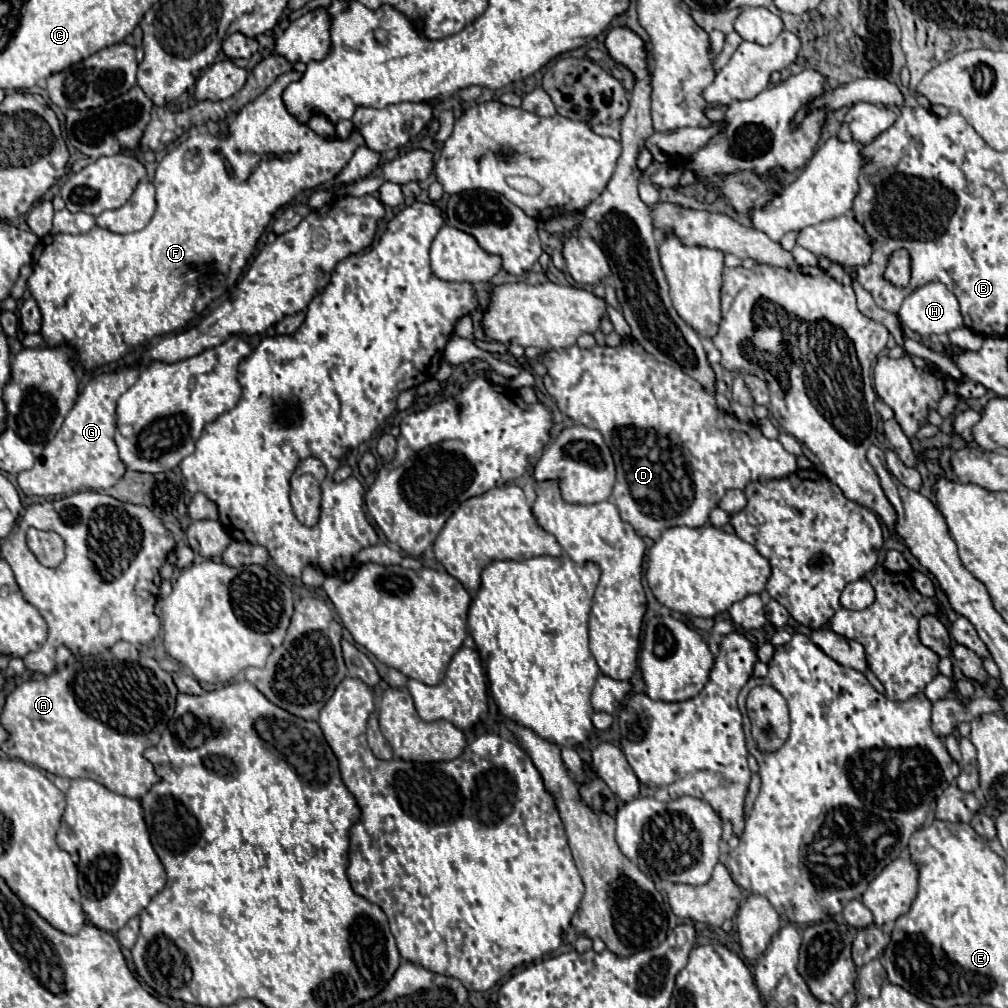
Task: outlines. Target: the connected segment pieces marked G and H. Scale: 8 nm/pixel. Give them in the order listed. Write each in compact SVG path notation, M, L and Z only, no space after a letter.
M141 366L117 368L111 374L99 374L91 378L83 392L79 394L75 406L67 414L63 426L55 434L55 438L45 446L43 454L35 460L31 470L25 470L17 476L19 488L27 496L59 496L73 494L79 490L109 490L117 480L127 472L125 464L119 458L115 446L115 430L117 430L117 398L127 392L131 384L137 382Z
M929 282L909 294L897 312L903 326L919 336L947 334L963 328L957 298L941 282Z

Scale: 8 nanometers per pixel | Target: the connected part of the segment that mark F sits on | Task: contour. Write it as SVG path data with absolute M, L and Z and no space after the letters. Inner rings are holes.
M295 70L281 74L261 96L257 96L257 100L237 112L225 138L211 142L211 134L191 134L167 152L159 162L153 180L157 188L157 210L143 230L133 234L115 234L95 226L87 234L49 234L39 240L33 250L33 274L29 276L27 286L41 308L41 334L49 346L65 342L71 344L77 350L79 364L93 370L101 364L119 360L129 352L129 346L139 346L153 336L183 328L215 298L235 286L273 214L283 204L291 202L301 190L311 190L332 181L355 150L365 146L365 140L361 140L361 134L355 128L347 140L325 140L289 114L281 94L289 82L299 78L301 72ZM233 150L261 156L259 164L243 182L237 182L237 176L229 176L223 168L223 152Z

